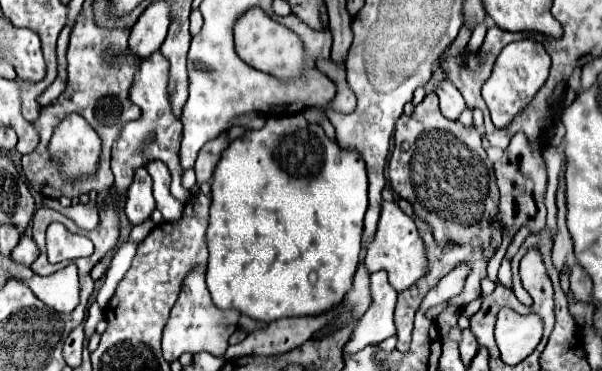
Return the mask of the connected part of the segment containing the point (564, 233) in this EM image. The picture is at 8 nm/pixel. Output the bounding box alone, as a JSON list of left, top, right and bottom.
[553,175,575,269]

